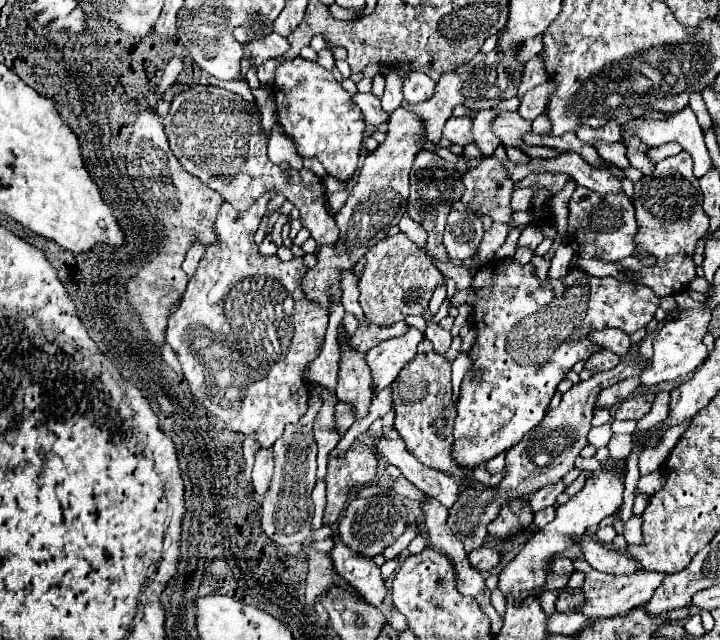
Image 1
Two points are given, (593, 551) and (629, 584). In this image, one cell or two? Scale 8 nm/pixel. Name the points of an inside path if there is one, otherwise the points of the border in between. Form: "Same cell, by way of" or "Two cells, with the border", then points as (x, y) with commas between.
Two cells, with the border (583, 556), (596, 571), (612, 575), (631, 575), (640, 568)

